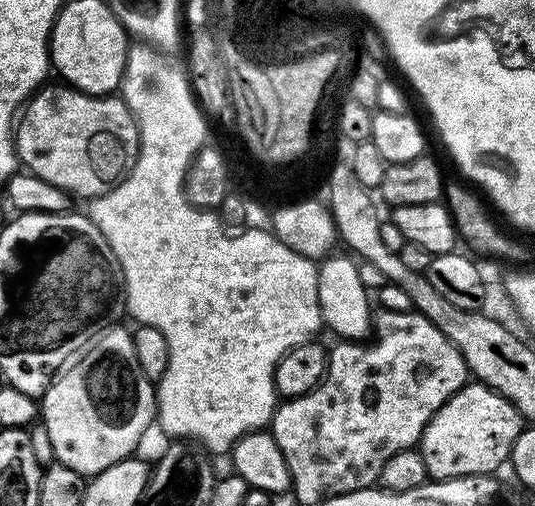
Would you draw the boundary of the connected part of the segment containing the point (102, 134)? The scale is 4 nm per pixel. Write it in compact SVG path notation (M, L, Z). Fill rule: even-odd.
M43 87L26 102L16 125L16 152L18 160L29 172L44 183L57 189L65 189L67 194L97 199L125 181L126 176L138 161L142 146L142 136L138 130L138 119L118 95L94 97L90 93L80 93L70 87L49 89Z

